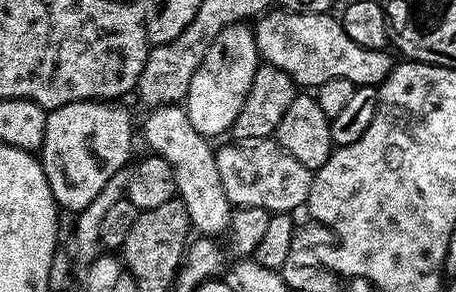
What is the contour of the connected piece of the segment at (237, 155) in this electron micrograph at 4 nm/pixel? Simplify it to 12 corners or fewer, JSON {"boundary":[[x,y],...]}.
{"boundary":[[273,137],[215,149],[228,203],[293,213],[313,171]]}

